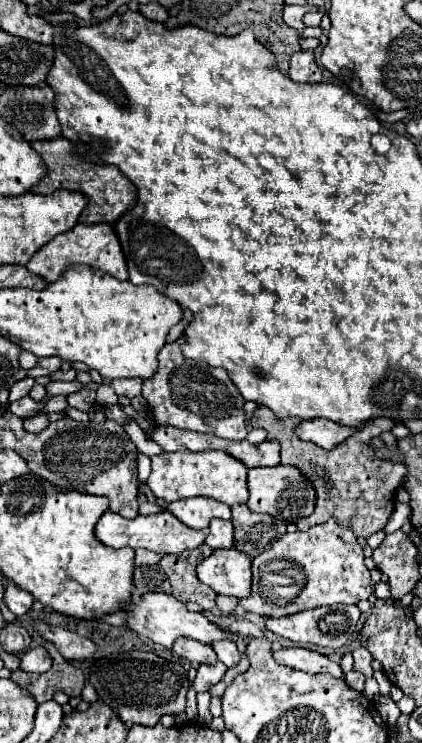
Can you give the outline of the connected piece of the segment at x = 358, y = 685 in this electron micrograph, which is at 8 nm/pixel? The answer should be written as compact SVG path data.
M351 670L349 674L345 674L345 682L353 688L353 690L357 690L357 692L363 692L363 684L365 684L365 676L363 674L359 674L359 672L355 672L355 670Z

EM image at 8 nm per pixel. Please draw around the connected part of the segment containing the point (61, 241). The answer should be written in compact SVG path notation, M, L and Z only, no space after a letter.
M75 224L71 230L57 234L51 242L41 246L27 262L27 270L41 276L45 282L55 282L61 272L73 264L87 264L111 274L117 280L127 280L125 258L121 256L121 244L117 242L111 224Z

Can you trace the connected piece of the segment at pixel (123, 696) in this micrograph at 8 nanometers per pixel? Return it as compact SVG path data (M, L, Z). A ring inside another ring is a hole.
M133 650L129 656L99 656L93 660L89 682L95 686L99 698L109 704L127 726L153 726L163 714L179 714L185 710L185 694L191 686L187 678L187 662L171 658L169 652Z

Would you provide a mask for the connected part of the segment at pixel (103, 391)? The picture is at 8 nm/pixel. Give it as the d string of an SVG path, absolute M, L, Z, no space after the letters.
M101 384L97 388L97 404L103 404L103 406L117 404L117 394L115 394L115 390L109 384Z

